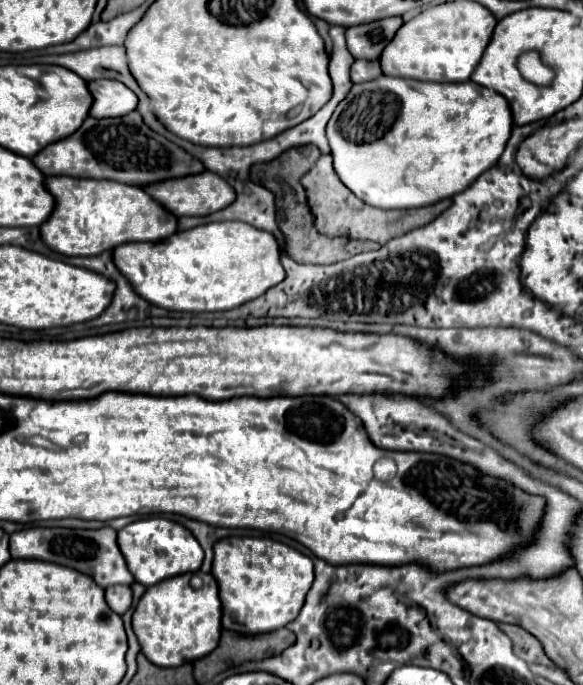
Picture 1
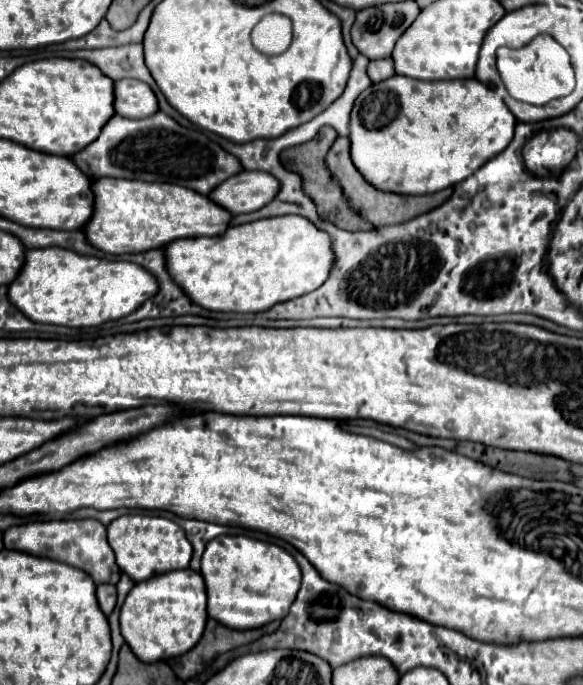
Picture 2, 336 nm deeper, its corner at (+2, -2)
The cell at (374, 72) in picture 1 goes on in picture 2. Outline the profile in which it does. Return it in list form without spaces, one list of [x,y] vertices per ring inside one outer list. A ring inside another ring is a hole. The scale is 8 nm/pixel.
[[[376,59],[376,61],[370,61],[368,65],[368,77],[378,83],[378,81],[384,81],[384,79],[390,79],[394,75],[394,63],[392,59]]]

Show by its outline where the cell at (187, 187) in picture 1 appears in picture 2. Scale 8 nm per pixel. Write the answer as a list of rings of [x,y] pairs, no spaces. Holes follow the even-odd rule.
[[[240,171],[222,181],[208,197],[232,215],[238,215],[256,211],[270,203],[270,199],[278,193],[278,187],[278,181],[270,173]]]

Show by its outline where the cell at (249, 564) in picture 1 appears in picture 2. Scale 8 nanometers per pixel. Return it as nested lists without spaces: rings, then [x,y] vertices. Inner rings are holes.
[[[220,535],[202,555],[202,577],[208,593],[208,615],[230,629],[256,629],[284,619],[296,591],[300,567],[282,547],[244,535]]]

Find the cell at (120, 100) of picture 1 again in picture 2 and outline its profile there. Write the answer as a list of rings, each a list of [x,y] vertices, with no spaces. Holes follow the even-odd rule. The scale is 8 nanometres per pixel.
[[[120,79],[114,83],[114,111],[124,117],[142,119],[158,111],[158,101],[146,83]]]

